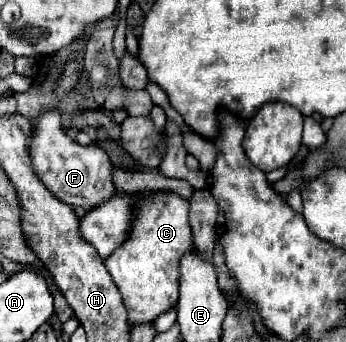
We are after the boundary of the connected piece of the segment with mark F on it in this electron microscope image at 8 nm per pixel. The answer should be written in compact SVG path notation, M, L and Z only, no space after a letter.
M47 110L39 116L35 130L33 130L33 144L31 144L31 158L37 176L47 184L47 188L65 204L77 208L83 206L91 210L109 198L115 196L113 184L113 166L109 156L99 146L81 146L79 142L71 140L69 134L61 128L61 116L57 110Z

